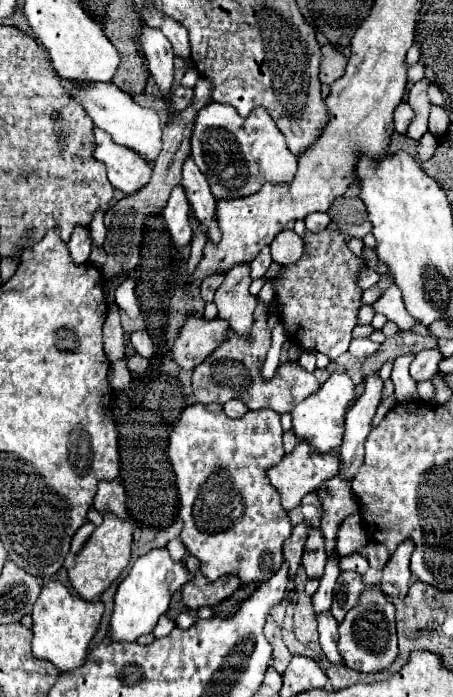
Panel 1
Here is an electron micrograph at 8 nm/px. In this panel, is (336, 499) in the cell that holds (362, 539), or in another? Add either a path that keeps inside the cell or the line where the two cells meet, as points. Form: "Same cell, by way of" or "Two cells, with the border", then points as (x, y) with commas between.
Two cells, with the border (341, 557), (341, 554), (338, 552), (337, 549), (337, 531), (339, 530), (340, 524), (348, 516), (353, 516), (354, 514), (359, 513)

